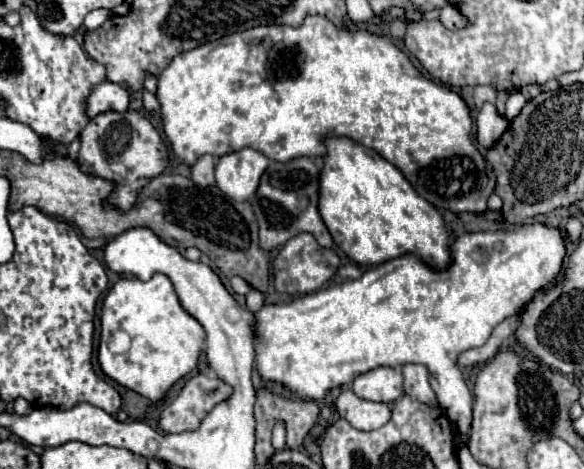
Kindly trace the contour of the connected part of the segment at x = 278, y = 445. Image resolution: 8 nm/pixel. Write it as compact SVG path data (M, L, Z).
M278 423L274 427L274 431L272 431L272 447L276 451L282 451L284 449L284 441L286 441L286 429L284 429L282 423Z

